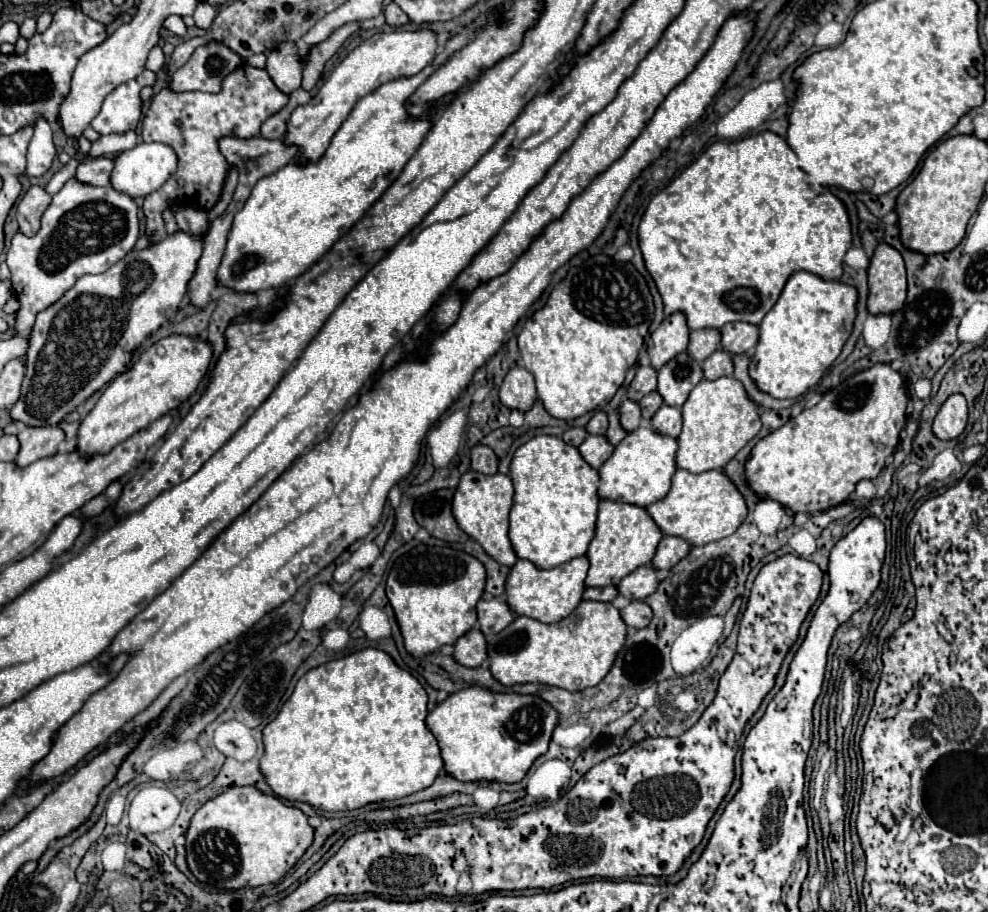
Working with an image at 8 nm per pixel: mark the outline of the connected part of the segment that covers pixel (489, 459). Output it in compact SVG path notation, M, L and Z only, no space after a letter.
M478 444L472 448L470 458L472 458L472 470L476 470L476 472L482 472L482 474L496 474L498 472L498 458L492 452L492 448Z

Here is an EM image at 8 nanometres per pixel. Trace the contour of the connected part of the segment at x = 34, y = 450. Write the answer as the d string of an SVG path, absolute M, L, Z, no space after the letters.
M22 426L18 434L22 448L14 462L18 466L28 466L40 458L52 456L64 438L66 434L60 426Z

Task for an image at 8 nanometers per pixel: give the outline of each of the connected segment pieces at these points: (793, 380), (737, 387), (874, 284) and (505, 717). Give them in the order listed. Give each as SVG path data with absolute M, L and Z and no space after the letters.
M812 272L792 274L778 302L760 322L760 342L756 346L754 360L750 366L750 376L754 378L756 386L774 398L798 398L808 388L818 384L824 372L840 356L846 340L852 334L852 326L856 320L856 302L858 302L858 290L850 284L838 280L822 280Z
M732 376L702 380L682 406L684 426L678 436L676 464L694 474L722 470L762 428L760 406L748 396L744 384Z
M880 242L868 266L868 312L894 314L906 300L906 264L902 254Z
M470 686L450 694L426 718L434 732L448 774L462 782L520 782L536 758L548 752L552 732L558 726L558 712L540 696L494 692Z

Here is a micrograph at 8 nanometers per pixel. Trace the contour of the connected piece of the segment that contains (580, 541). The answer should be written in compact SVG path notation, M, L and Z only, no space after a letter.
M540 434L522 444L510 464L510 478L514 484L514 506L510 512L510 542L518 558L534 562L538 568L554 568L572 558L584 556L596 534L598 518L598 484L600 474L592 468L572 444L566 444L562 438Z

